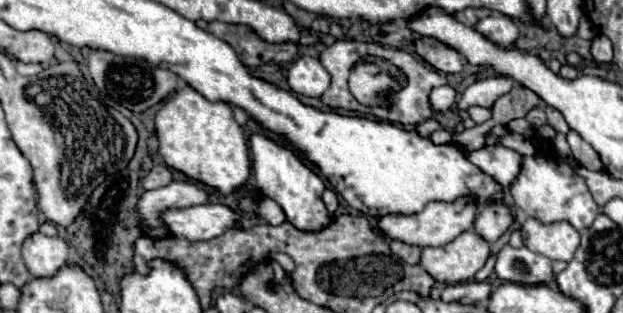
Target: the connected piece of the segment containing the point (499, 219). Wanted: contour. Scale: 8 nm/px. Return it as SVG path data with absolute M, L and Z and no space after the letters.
M492 202L490 206L482 208L476 222L474 222L474 230L488 240L490 244L494 244L514 222L514 214L510 212L510 206L504 202Z

